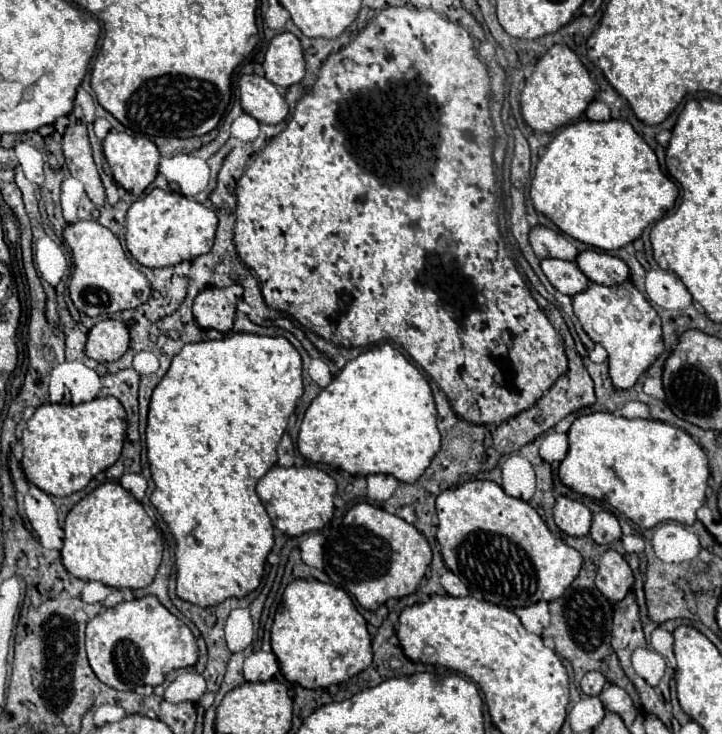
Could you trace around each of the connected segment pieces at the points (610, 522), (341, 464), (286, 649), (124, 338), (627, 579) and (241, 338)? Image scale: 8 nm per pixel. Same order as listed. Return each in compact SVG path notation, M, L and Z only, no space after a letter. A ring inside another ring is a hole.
M599 511L593 515L593 523L591 523L591 533L595 543L599 545L611 545L613 541L621 539L621 527L617 517L613 517L607 511Z
M391 343L351 359L311 401L299 429L299 451L313 463L333 465L351 475L387 473L413 483L439 453L437 409L425 375Z
M295 579L283 593L283 607L277 611L271 629L271 647L287 681L305 689L343 683L373 661L367 621L353 605L345 589L317 579Z
M101 319L89 331L85 355L95 361L117 361L129 349L127 325L117 319Z
M609 549L601 555L595 585L611 601L621 601L629 593L633 585L633 573L627 561L615 549Z
M229 333L219 341L199 341L199 343L187 343L171 361L169 371L165 377L157 383L151 403L149 403L149 421L147 421L147 459L151 477L155 481L155 491L151 493L151 503L161 513L165 523L169 525L173 537L175 537L175 565L177 565L177 597L183 601L189 601L199 607L211 607L217 605L229 597L245 597L249 591L257 589L263 565L267 559L267 553L273 547L273 523L265 511L265 505L255 493L257 481L277 463L277 445L285 433L285 427L289 423L291 413L295 411L297 401L303 395L303 377L301 377L301 355L297 349L289 343L285 337L267 337L267 335L255 335L255 333Z

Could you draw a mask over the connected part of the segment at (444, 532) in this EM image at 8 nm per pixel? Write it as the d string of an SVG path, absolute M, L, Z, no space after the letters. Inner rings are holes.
M469 481L457 489L447 489L439 493L435 507L439 517L437 541L441 555L449 571L453 571L477 599L507 609L527 607L539 601L555 601L579 575L583 563L581 553L569 547L565 541L555 539L545 521L529 503L505 495L505 491L501 491L501 487L493 481Z

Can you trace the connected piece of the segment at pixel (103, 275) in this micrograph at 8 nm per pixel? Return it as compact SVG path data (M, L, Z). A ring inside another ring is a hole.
M75 221L65 227L63 237L73 255L73 277L69 281L69 295L81 313L89 317L111 315L123 309L135 309L149 299L151 285L147 277L133 267L119 239L107 227L99 225L97 221Z

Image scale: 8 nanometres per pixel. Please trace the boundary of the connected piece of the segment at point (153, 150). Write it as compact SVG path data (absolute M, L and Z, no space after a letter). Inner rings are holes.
M111 130L103 141L103 153L105 153L105 159L111 167L113 179L133 195L141 195L157 177L159 149L153 141L149 141L145 136L131 137L126 132Z

